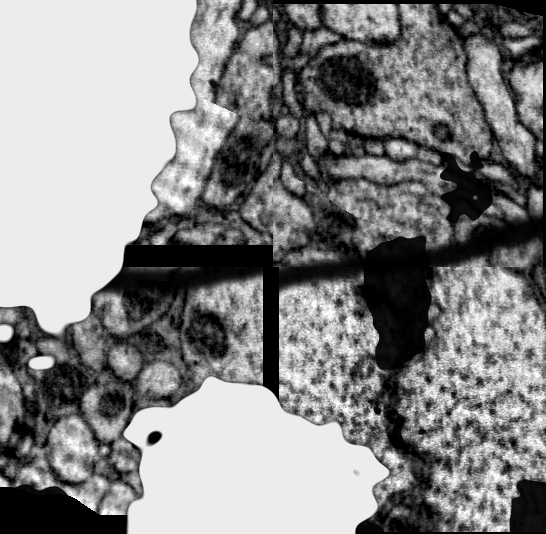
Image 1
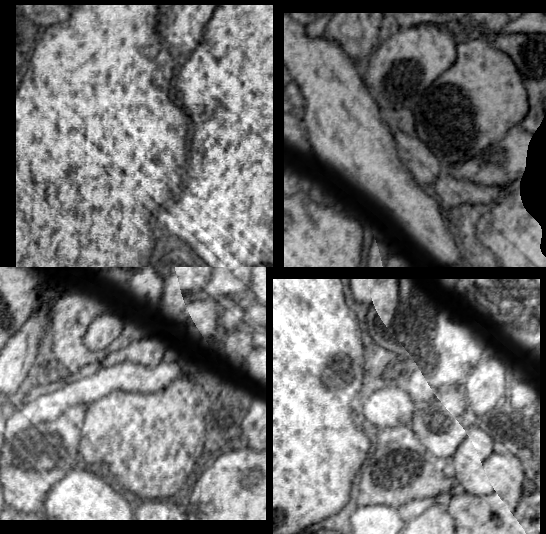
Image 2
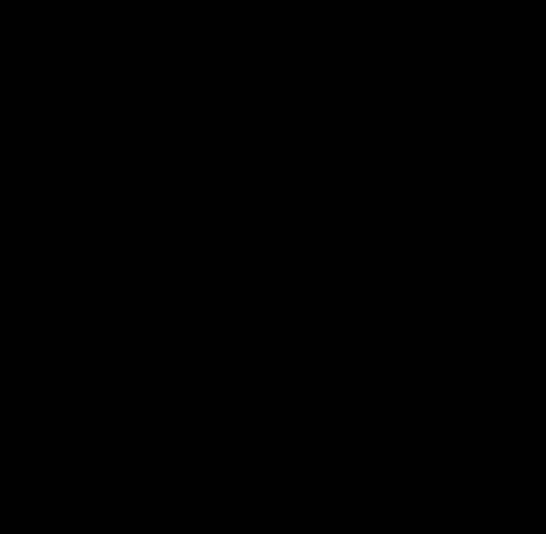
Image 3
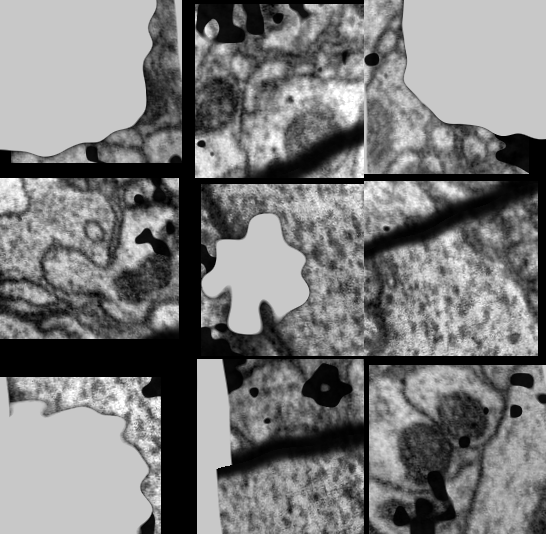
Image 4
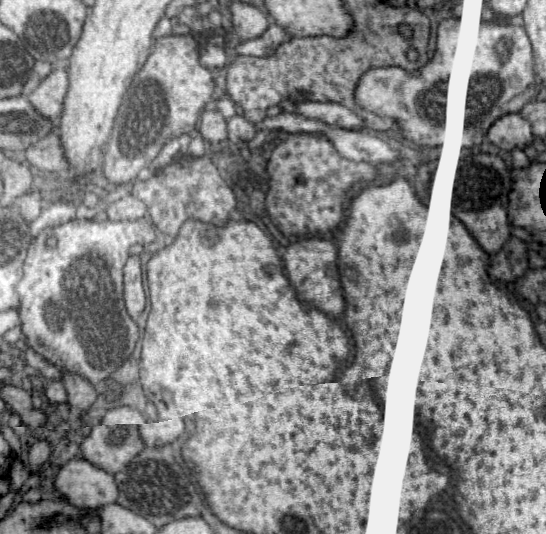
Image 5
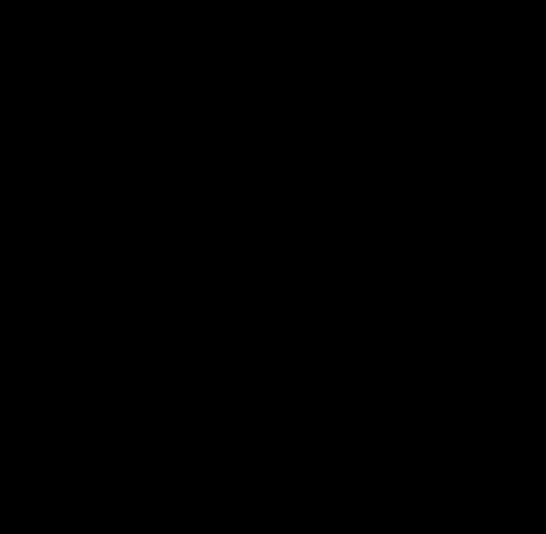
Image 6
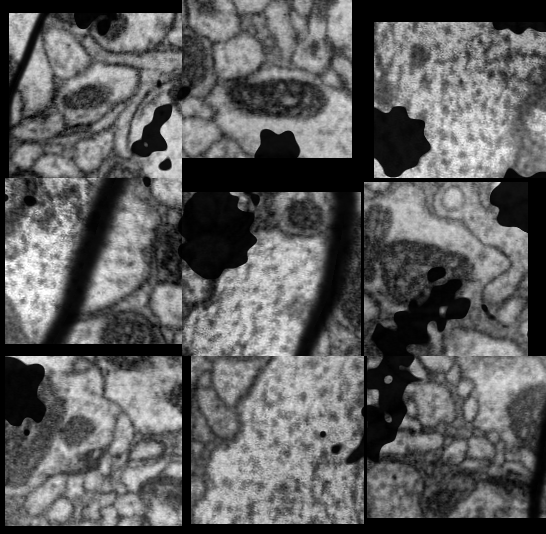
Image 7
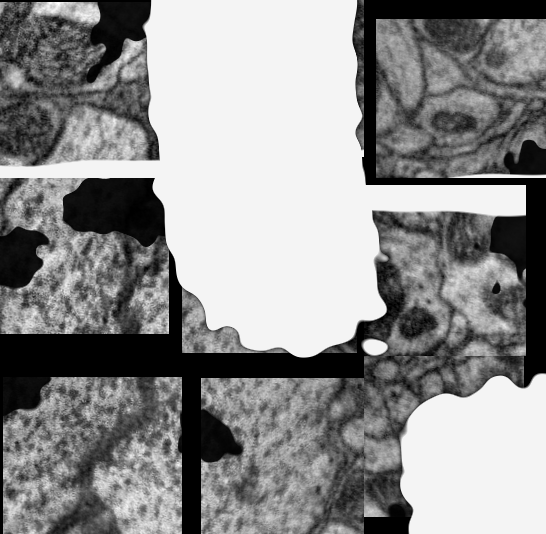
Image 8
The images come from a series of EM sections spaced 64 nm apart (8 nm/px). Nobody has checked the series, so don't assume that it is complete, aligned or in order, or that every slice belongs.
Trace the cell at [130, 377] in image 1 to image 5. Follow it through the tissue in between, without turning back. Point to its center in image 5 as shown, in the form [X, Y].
[80, 395]

